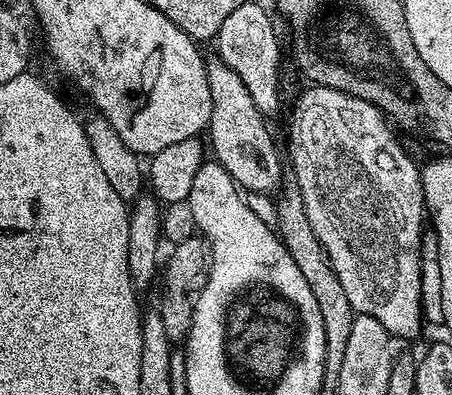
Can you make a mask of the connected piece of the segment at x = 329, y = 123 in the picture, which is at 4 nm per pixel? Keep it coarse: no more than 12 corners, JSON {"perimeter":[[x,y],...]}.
{"perimeter":[[309,85],[288,154],[356,314],[422,327],[420,166]]}

